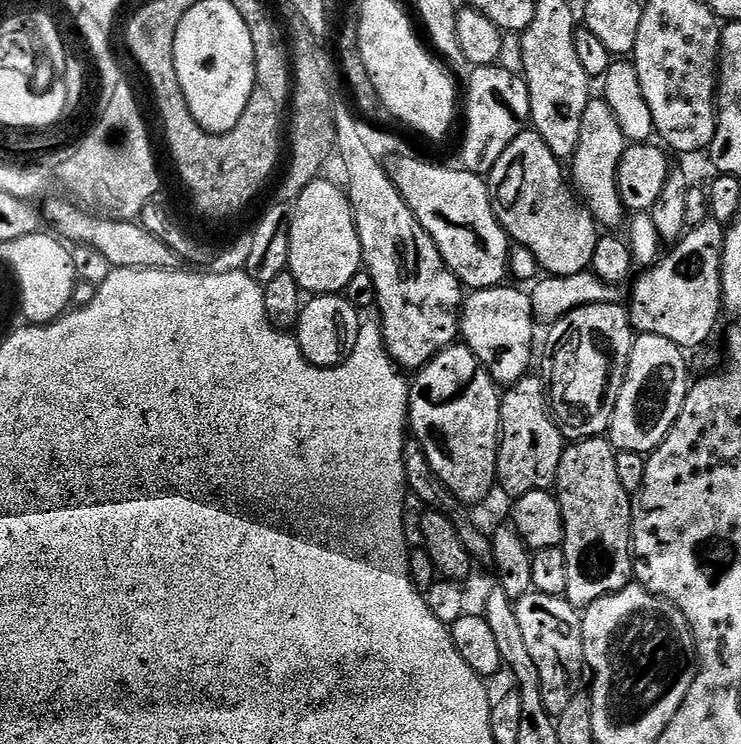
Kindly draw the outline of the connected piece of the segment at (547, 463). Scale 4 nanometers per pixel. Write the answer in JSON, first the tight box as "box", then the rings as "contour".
{"box":[496,374,566,498],"contour":[[[535,374],[523,376],[503,393],[500,401],[500,449],[496,459],[499,487],[504,487],[511,498],[555,489],[565,447],[566,437],[550,411],[545,381],[543,384]]]}

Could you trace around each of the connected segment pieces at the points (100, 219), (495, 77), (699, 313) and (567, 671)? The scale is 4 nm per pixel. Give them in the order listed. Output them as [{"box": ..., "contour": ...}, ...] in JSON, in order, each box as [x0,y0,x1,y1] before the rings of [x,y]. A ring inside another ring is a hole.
[{"box":[42,199,182,270],"contour":[[[68,199],[69,201],[47,200],[43,201],[43,203],[45,202],[44,208],[42,207],[43,223],[57,237],[67,241],[69,245],[85,244],[101,251],[112,268],[167,268],[176,270],[181,267],[182,261],[179,254],[136,220],[117,220],[104,214],[97,214],[95,211],[92,211],[93,213],[83,212],[79,208],[81,205],[71,199]]]},{"box":[460,66,530,177],"contour":[[[499,66],[473,67],[469,72],[468,121],[464,124],[464,149],[460,156],[464,159],[464,171],[487,177],[503,151],[529,127],[530,94],[523,75],[508,73]]]},{"box":[629,217,725,350],"contour":[[[714,217],[691,227],[672,252],[645,269],[634,284],[629,316],[633,329],[644,335],[654,334],[691,350],[702,345],[712,334],[724,310],[721,290],[725,227]]]},{"box":[514,590,585,718],"contour":[[[535,590],[528,592],[514,604],[518,625],[522,628],[523,641],[538,666],[541,678],[541,700],[548,715],[558,718],[570,705],[574,696],[585,691],[584,639],[582,616],[564,596],[555,596]]]}]

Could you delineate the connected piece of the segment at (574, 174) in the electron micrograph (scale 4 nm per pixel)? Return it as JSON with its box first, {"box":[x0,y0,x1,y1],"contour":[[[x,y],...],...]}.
{"box":[570,99,626,230],"contour":[[[589,99],[586,114],[582,114],[582,134],[578,138],[576,153],[570,161],[570,180],[580,200],[587,205],[599,227],[604,230],[616,230],[626,215],[619,194],[619,164],[625,147],[626,141],[614,118],[614,110],[610,110],[603,99]]]}

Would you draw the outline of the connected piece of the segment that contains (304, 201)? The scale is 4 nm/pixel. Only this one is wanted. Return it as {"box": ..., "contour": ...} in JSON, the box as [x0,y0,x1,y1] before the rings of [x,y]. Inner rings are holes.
{"box":[287,178,364,296],"contour":[[[328,178],[310,182],[292,208],[287,271],[292,273],[301,290],[317,296],[343,293],[350,286],[350,280],[361,272],[364,262],[352,203],[348,201],[347,191],[334,183]]]}

